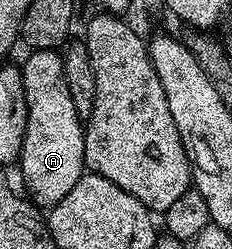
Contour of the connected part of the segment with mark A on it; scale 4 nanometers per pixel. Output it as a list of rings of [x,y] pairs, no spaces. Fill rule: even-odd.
[[[30,50],[20,64],[23,93],[27,93],[27,133],[19,160],[28,198],[38,208],[54,207],[86,174],[85,128],[63,77],[63,58],[57,51]],[[29,190],[29,191],[28,191]]]

